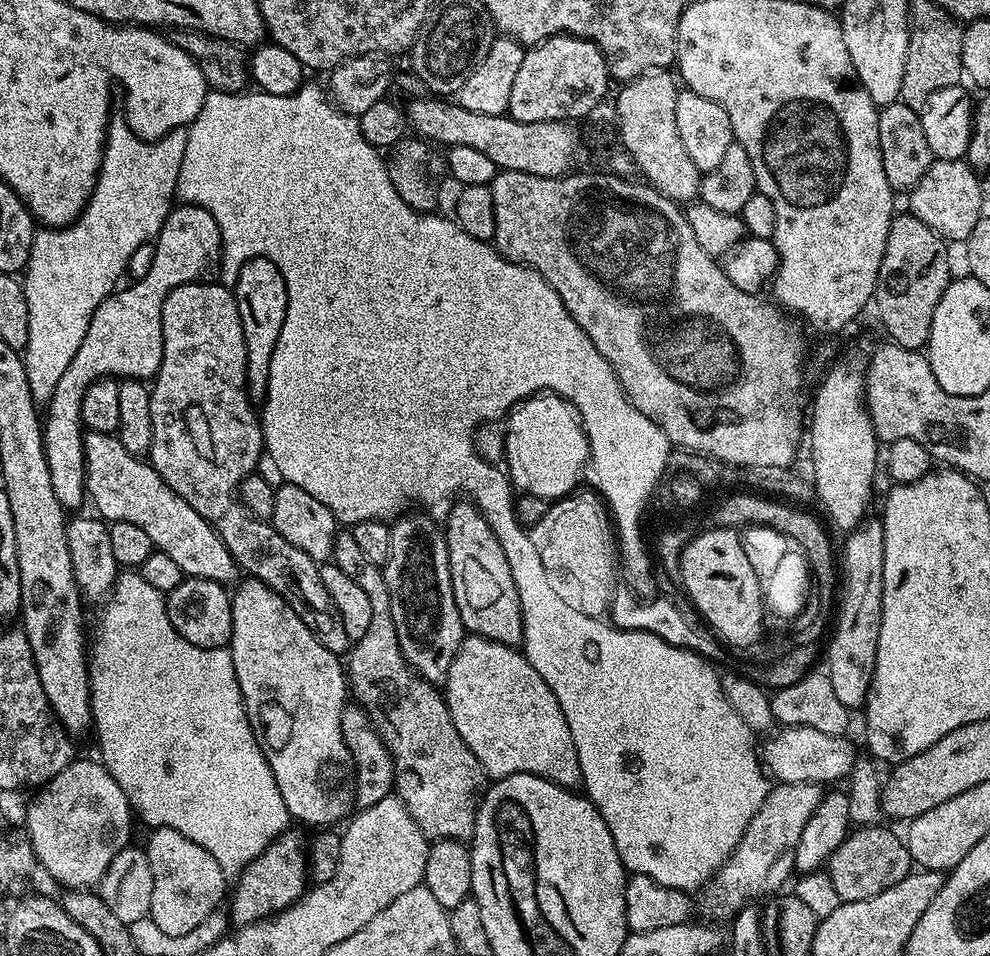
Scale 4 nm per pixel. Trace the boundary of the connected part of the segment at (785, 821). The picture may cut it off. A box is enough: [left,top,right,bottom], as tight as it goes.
[703,783,821,921]

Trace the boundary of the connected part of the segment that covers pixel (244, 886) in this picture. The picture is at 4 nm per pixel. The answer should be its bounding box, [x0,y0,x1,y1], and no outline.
[230,830,309,926]

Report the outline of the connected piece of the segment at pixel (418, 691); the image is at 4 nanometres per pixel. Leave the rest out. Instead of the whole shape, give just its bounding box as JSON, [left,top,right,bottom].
[331,530,486,841]

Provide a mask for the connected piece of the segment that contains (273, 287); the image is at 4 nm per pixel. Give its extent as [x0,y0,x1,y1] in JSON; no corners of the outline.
[234,256,288,378]

